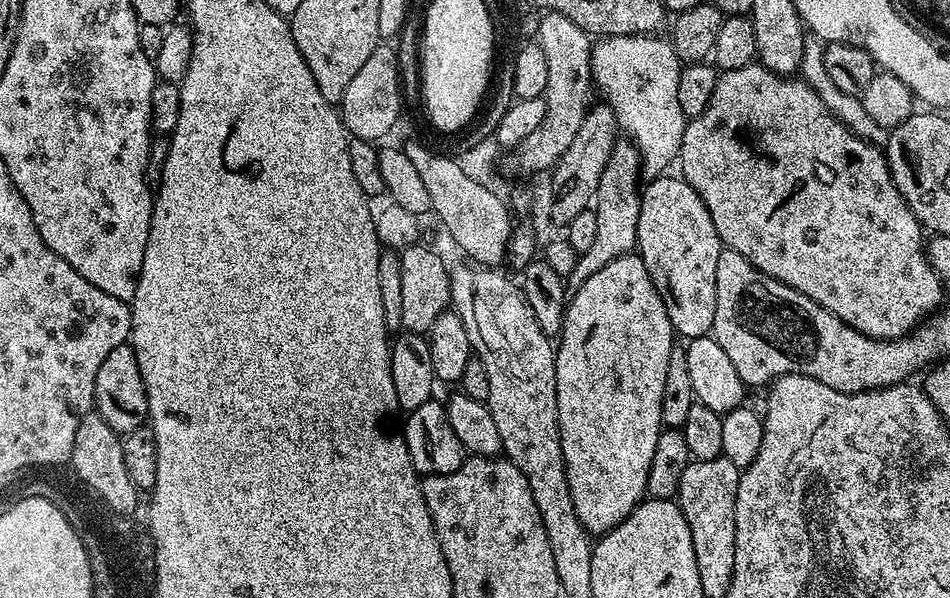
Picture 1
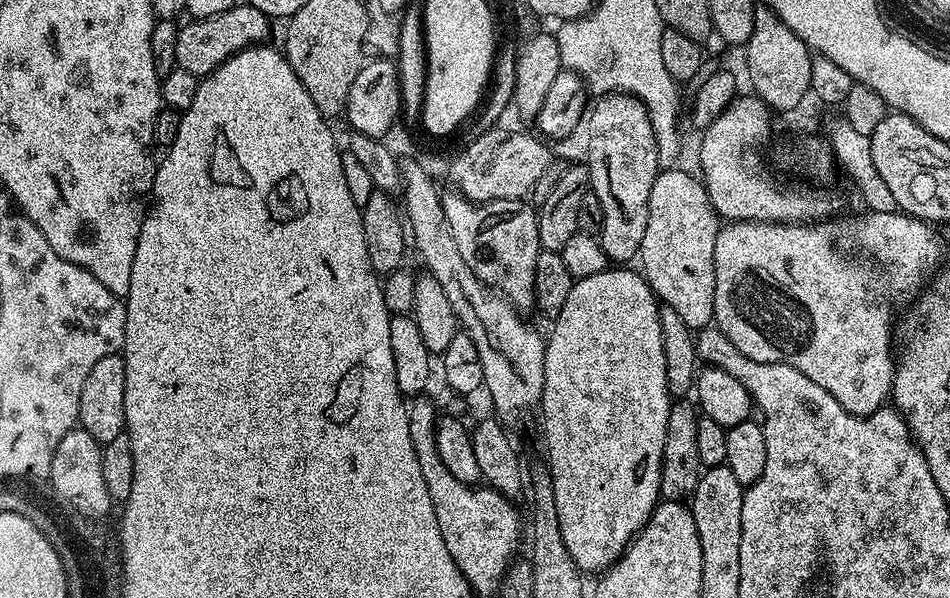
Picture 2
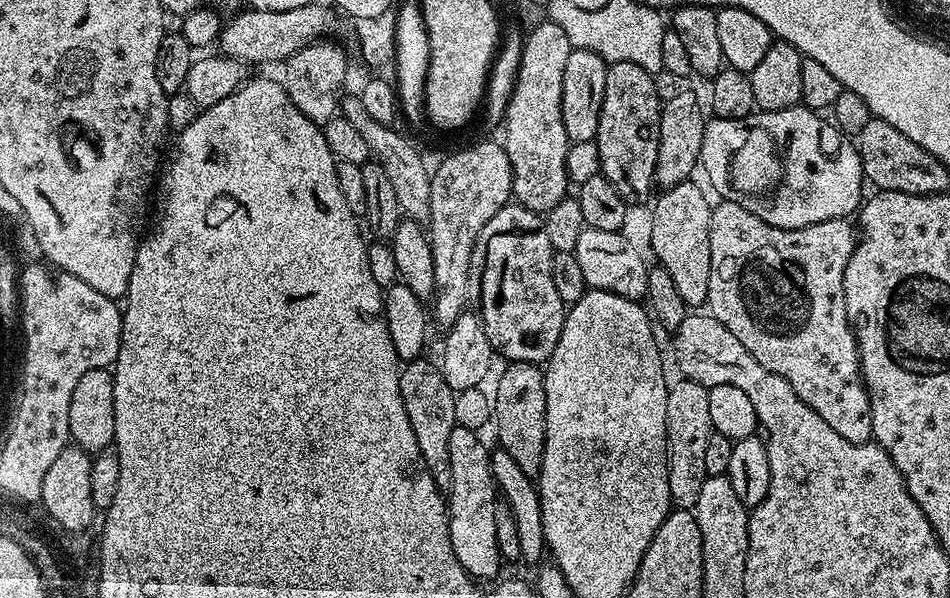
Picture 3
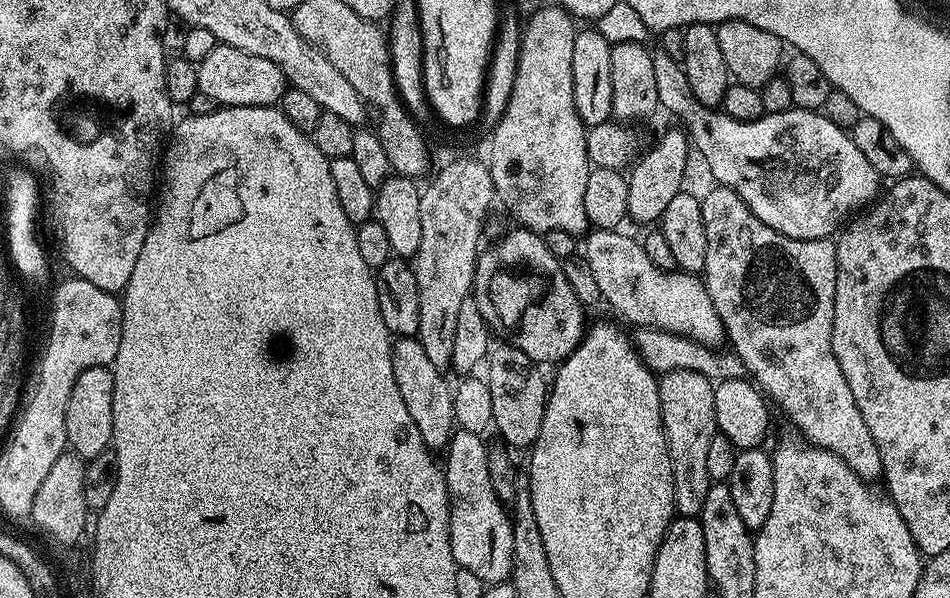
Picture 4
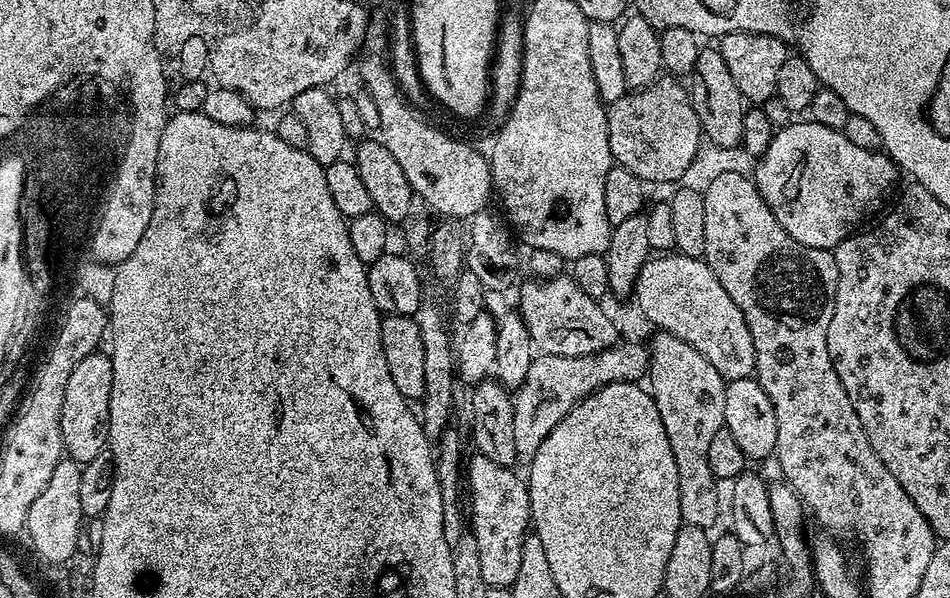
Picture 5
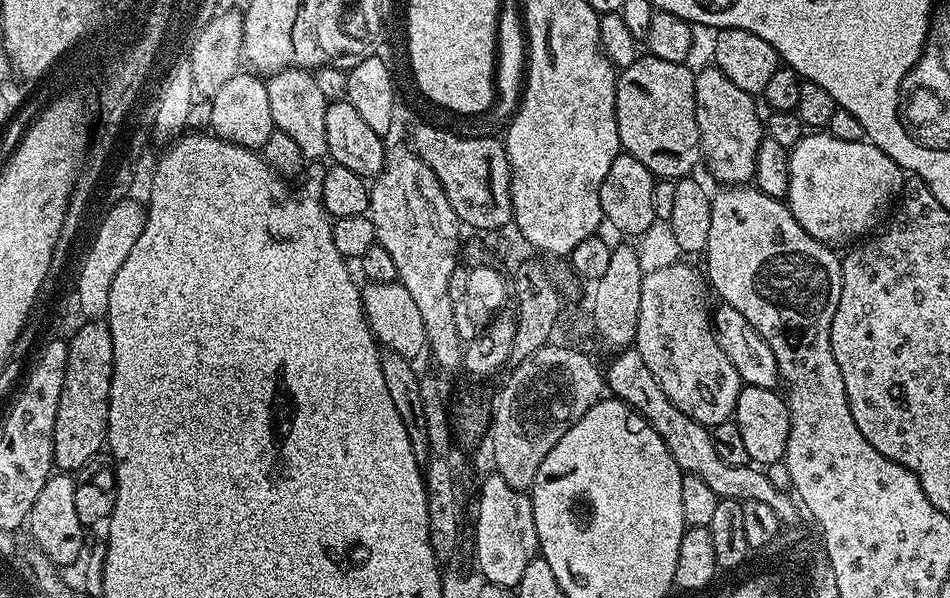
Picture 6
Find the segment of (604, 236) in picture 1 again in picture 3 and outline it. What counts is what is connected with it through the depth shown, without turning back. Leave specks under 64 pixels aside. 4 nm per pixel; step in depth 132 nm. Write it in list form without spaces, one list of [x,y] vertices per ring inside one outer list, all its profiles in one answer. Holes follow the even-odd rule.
[[[629,60],[611,62],[606,70],[606,94],[602,94],[602,114],[595,138],[600,155],[599,171],[625,198],[644,196],[654,184],[655,163],[658,160],[659,118],[662,107],[662,97],[660,98],[660,92],[656,89],[656,80],[657,77],[653,73],[642,70],[642,66]]]

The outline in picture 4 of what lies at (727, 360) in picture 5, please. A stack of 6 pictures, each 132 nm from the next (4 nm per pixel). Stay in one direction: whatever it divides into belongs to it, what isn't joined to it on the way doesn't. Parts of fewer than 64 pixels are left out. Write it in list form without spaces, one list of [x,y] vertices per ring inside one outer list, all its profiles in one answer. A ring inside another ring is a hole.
[[[592,230],[582,240],[582,255],[593,271],[594,279],[598,281],[601,301],[605,305],[608,303],[618,315],[625,316],[632,326],[660,328],[664,332],[689,336],[691,340],[696,340],[708,348],[720,348],[726,340],[724,323],[718,316],[718,310],[714,308],[714,302],[706,290],[703,279],[699,275],[679,270],[663,272],[661,268],[654,266],[654,262],[650,262],[639,239],[631,240],[622,233],[620,230]]]

